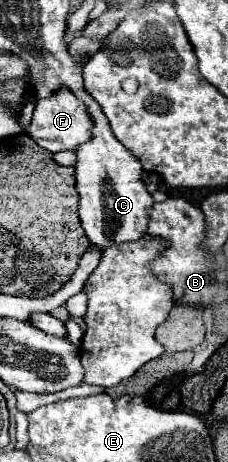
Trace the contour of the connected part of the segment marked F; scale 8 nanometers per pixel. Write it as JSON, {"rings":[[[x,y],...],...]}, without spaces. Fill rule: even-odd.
{"rings":[[[58,89],[58,93],[36,101],[28,135],[42,149],[46,149],[50,153],[58,153],[58,151],[74,151],[74,149],[78,149],[78,145],[90,141],[92,127],[94,127],[94,121],[90,121],[86,103],[78,101],[78,97],[74,97],[74,93],[70,93],[70,89]]]}

